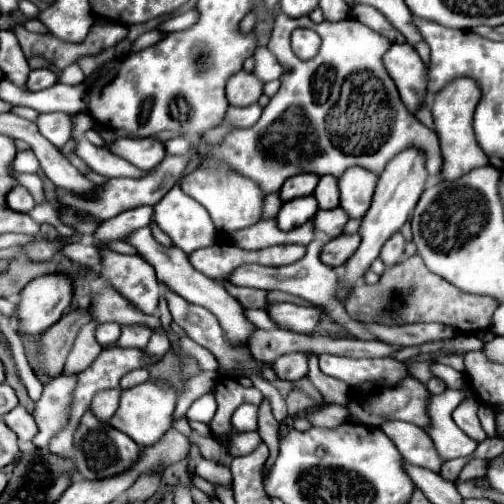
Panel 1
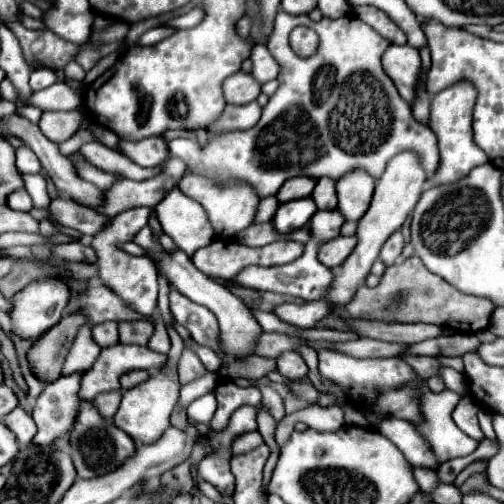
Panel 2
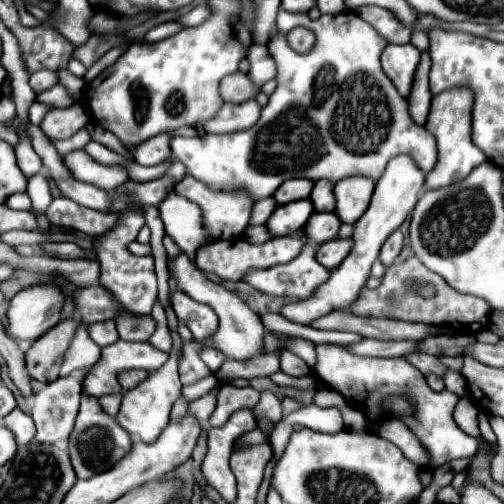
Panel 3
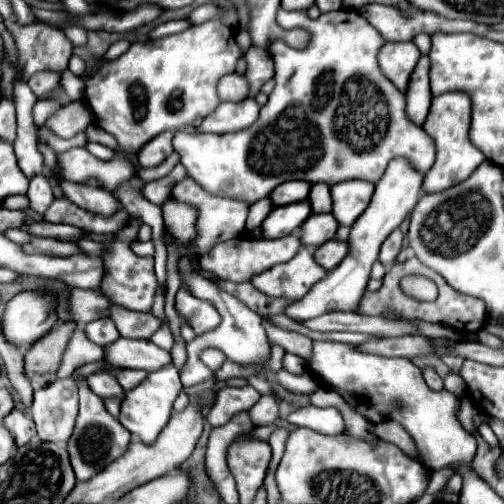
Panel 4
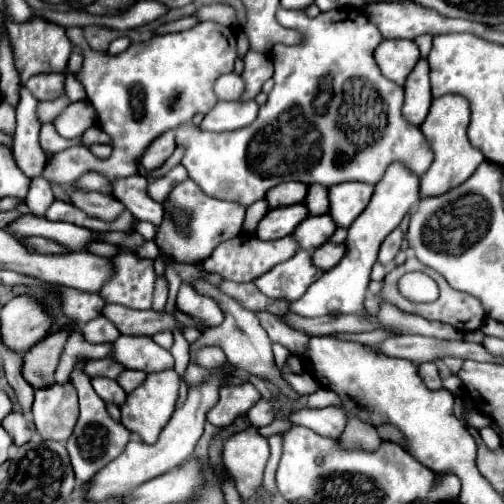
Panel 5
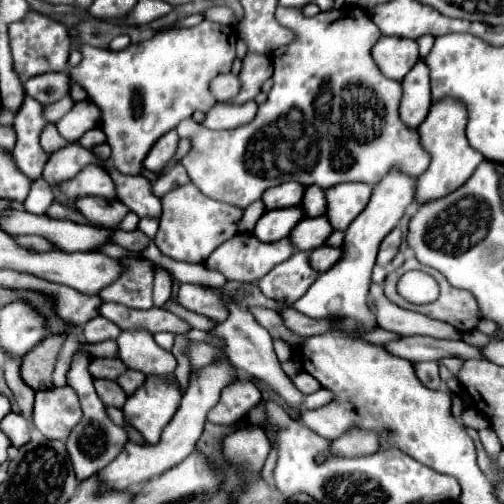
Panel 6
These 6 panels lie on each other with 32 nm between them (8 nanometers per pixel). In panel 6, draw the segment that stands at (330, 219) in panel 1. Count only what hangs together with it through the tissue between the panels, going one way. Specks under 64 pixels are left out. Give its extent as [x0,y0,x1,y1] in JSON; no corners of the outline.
[290,218,332,252]

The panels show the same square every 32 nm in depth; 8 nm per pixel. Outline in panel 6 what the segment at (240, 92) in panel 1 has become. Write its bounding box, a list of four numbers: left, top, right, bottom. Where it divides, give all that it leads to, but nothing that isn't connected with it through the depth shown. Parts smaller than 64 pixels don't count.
[210,74,240,102]

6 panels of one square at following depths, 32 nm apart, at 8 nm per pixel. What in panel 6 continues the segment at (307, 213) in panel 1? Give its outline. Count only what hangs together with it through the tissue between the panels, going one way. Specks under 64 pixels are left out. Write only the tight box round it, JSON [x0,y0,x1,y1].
[254,206,304,242]

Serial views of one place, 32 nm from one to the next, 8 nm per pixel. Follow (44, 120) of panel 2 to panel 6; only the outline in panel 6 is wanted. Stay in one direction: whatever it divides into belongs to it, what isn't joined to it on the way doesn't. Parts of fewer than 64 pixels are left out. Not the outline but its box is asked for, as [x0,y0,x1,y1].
[56,100,100,142]

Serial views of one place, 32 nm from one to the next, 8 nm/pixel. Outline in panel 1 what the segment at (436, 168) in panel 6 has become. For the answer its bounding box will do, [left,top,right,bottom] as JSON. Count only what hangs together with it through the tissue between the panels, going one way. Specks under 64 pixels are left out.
[432,78,488,182]

